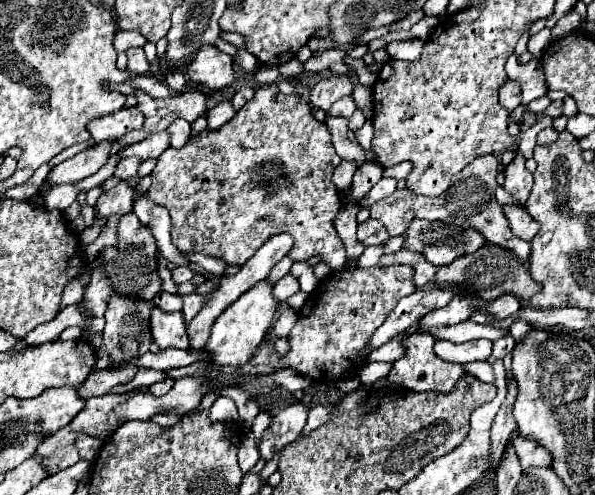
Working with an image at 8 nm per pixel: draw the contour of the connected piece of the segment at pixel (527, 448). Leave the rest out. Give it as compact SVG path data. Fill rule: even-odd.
M515 433L513 443L517 447L517 455L521 459L523 473L527 473L527 469L531 469L531 467L549 467L549 455L543 447L539 447L539 443L521 439L519 433Z

